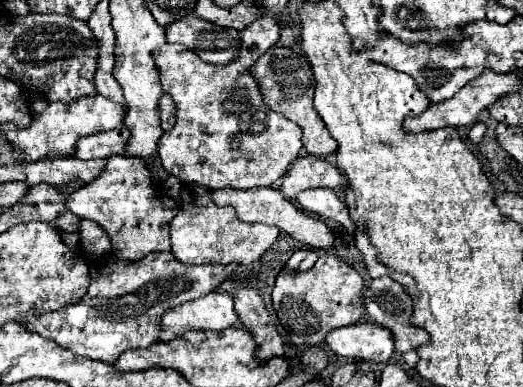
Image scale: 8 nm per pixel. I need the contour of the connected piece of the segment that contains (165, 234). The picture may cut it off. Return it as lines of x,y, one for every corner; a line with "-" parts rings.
109,155
105,159
105,171
93,183
71,193
67,207
77,217
99,223
109,233
117,259
137,261
153,251
171,251
169,223
179,207
175,199
169,199
153,187
151,175
141,159

